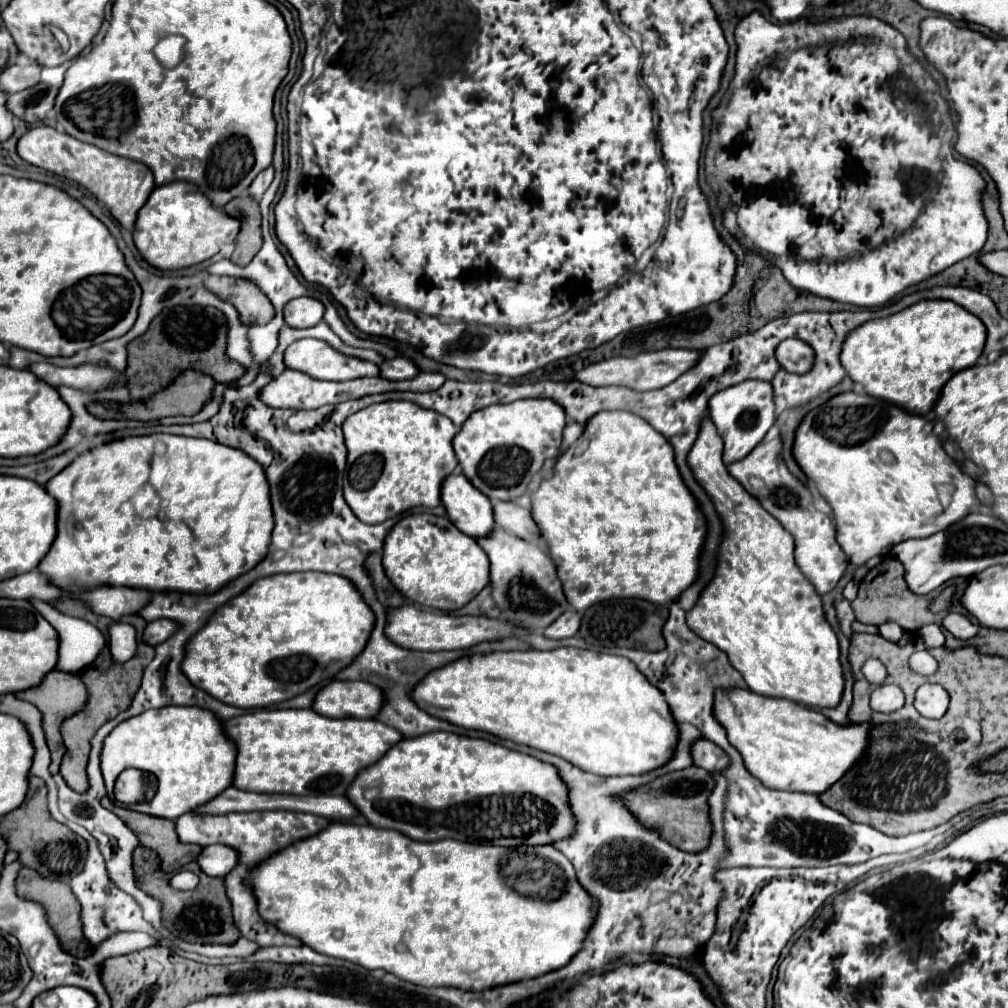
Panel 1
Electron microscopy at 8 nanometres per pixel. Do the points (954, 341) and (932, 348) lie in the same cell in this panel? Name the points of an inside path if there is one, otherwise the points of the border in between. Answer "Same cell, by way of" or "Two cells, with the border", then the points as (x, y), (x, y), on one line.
Same cell, by way of (947, 352)

